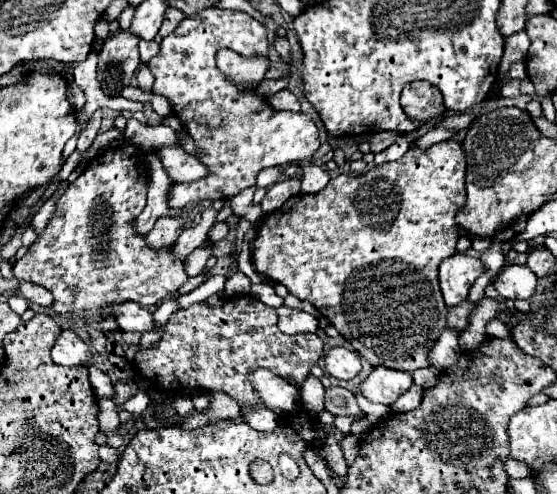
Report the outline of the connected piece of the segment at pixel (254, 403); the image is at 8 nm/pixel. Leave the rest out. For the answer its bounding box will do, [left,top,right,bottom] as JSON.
[133,296,324,408]

